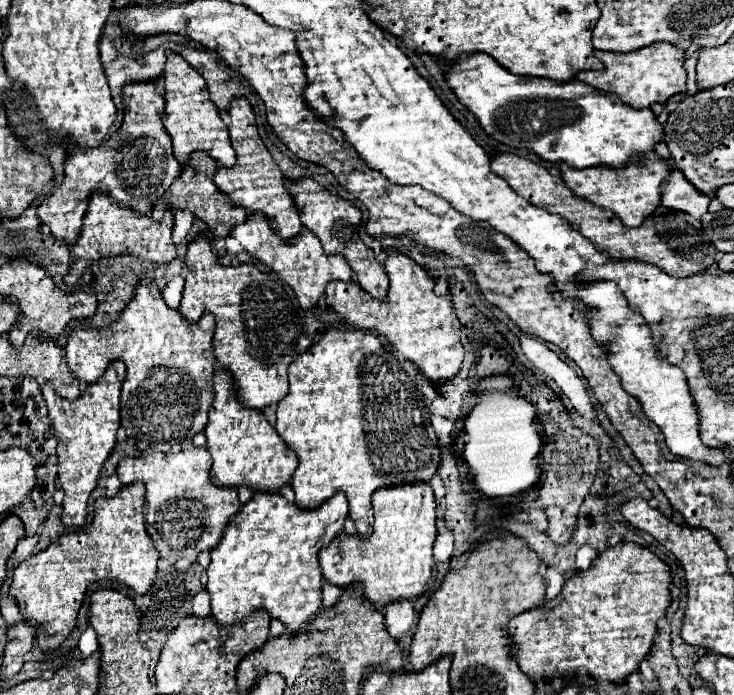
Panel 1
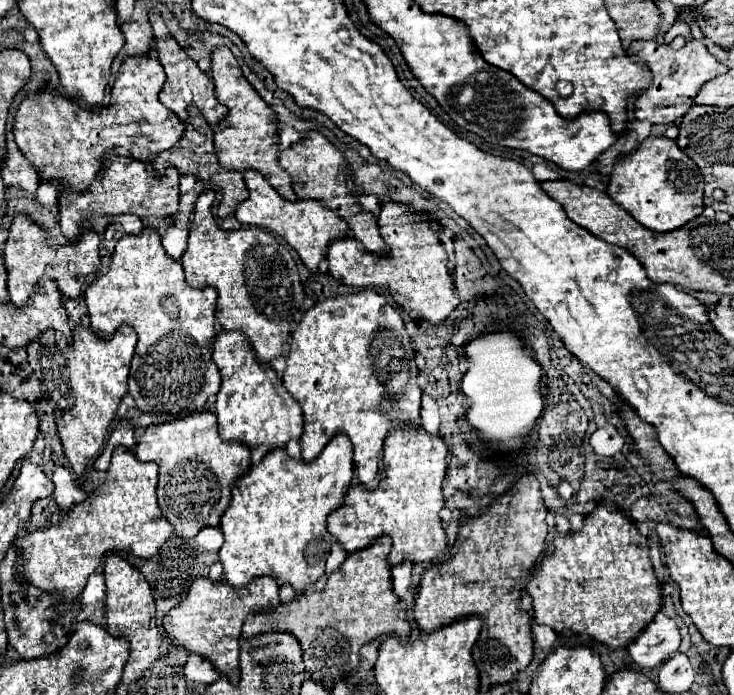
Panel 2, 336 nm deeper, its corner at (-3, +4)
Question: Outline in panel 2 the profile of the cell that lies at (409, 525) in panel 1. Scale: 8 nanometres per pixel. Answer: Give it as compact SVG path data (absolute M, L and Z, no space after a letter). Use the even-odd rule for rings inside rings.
M406 426L394 430L392 436L384 440L384 468L378 488L350 488L344 496L344 504L328 516L328 532L348 554L368 548L380 536L392 538L390 566L406 560L412 564L434 560L446 548L446 532L438 516L444 508L442 480L446 476L446 456L448 448L442 438L430 436L424 428Z

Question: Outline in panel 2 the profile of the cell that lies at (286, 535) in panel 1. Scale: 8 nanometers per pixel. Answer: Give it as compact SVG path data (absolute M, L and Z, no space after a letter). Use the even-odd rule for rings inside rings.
M344 434L334 436L332 442L328 442L328 446L320 452L320 456L308 464L302 460L292 460L286 450L268 452L262 462L252 466L244 474L244 480L232 488L232 502L220 520L224 544L218 556L224 566L224 582L228 582L232 588L244 588L256 578L272 576L278 584L290 584L298 592L318 582L326 574L324 564L332 546L332 536L326 530L326 516L340 508L352 478L352 444Z

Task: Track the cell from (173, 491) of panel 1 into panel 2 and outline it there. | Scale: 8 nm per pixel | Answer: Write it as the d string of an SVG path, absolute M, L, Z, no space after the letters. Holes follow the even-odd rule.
M196 412L180 420L154 420L136 444L138 460L152 460L160 466L158 506L178 536L192 540L202 528L216 528L232 500L232 484L250 468L248 448L224 444L216 430L212 412Z

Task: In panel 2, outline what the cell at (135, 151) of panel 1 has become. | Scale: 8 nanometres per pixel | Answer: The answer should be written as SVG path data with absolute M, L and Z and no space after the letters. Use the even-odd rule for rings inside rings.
M130 56L120 66L118 78L112 87L110 110L82 108L80 104L74 104L68 96L40 92L18 106L16 120L14 120L16 144L22 150L22 154L28 158L28 162L36 168L38 176L54 184L56 190L80 190L80 192L88 190L96 180L98 172L102 170L104 156L110 152L116 156L138 158L144 164L152 164L160 152L176 146L184 134L184 124L178 120L178 116L158 100L164 82L166 82L166 74L158 60L148 56Z

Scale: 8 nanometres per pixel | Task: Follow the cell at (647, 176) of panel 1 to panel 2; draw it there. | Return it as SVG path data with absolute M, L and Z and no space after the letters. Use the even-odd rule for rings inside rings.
M648 136L646 140L642 140L638 144L638 148L632 154L618 156L616 162L614 162L614 166L612 166L612 172L608 174L606 192L632 218L636 218L640 224L644 224L644 228L656 230L656 232L670 232L672 228L680 228L680 224L686 224L694 216L700 216L702 210L704 210L704 204L702 204L704 184L702 184L700 170L678 148L676 140L670 140L666 136Z

